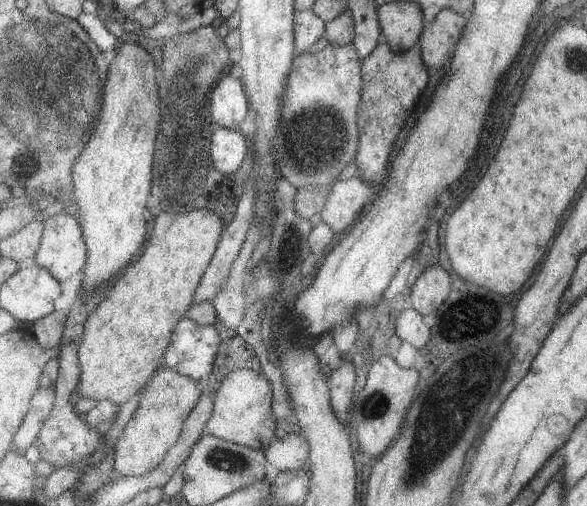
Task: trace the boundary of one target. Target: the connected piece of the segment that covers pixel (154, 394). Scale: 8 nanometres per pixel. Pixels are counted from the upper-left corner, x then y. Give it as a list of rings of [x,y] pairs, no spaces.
[[[160,361],[158,369],[148,377],[146,385],[142,387],[142,393],[138,393],[140,403],[116,441],[112,469],[118,477],[140,477],[152,471],[164,459],[166,451],[178,441],[184,419],[202,397],[200,383],[202,381],[184,377],[182,373],[162,365]]]

